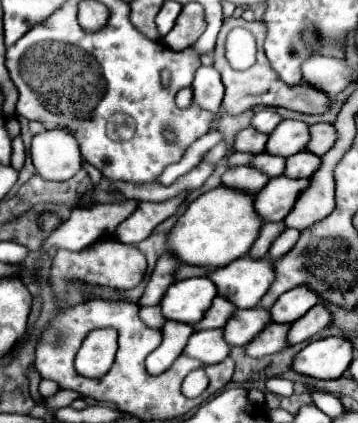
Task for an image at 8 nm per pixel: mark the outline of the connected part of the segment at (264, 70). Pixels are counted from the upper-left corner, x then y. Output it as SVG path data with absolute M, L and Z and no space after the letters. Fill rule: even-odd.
M224 19L224 25L220 29L220 35L218 35L218 41L216 41L216 49L214 49L214 69L220 73L222 77L222 83L226 87L226 93L224 93L224 101L222 101L222 107L226 111L226 115L240 115L256 105L268 105L268 107L284 107L284 109L292 109L292 111L300 111L300 113L310 113L310 115L316 115L316 113L324 113L328 109L328 97L316 89L312 89L310 85L298 85L298 87L288 87L286 83L282 83L278 79L278 75L272 71L266 55L264 55L264 47L262 47L262 41L264 41L264 35L266 35L266 27L264 23L260 21L244 21L244 19ZM232 27L244 27L248 31L252 31L252 35L256 37L256 45L258 45L258 61L246 69L246 71L234 71L226 59L222 57L222 43L228 35L228 31Z

